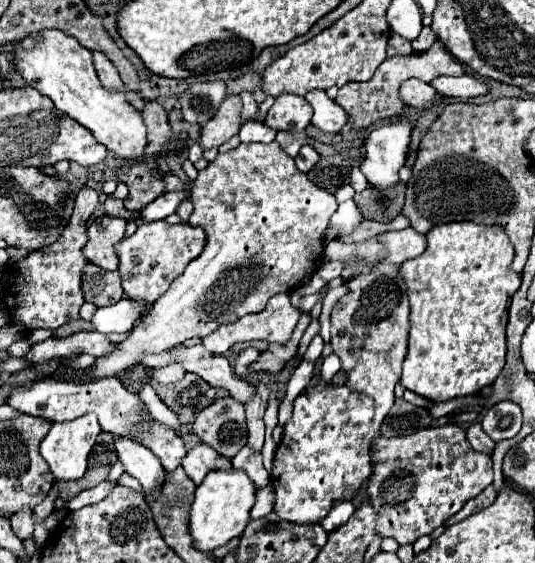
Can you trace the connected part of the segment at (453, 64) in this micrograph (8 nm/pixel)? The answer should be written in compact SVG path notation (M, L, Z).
M435 40L435 44L429 50L425 50L425 52L413 52L413 54L407 54L407 56L391 56L391 58L387 58L377 68L375 76L369 82L345 84L343 88L339 88L339 94L337 94L335 102L347 112L349 124L355 130L363 130L363 128L369 128L375 122L381 122L385 118L403 114L407 104L399 96L399 86L405 80L419 78L423 82L431 82L437 76L463 76L465 72L467 72L467 68L455 56L449 56L445 44Z

